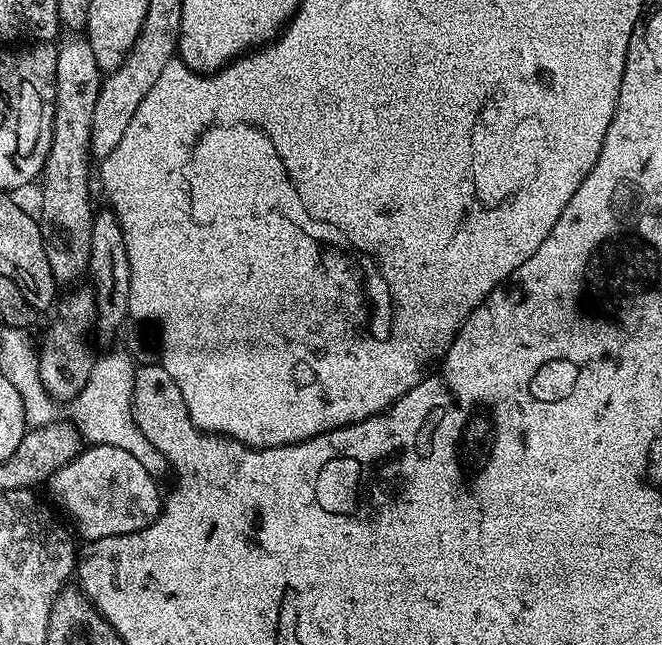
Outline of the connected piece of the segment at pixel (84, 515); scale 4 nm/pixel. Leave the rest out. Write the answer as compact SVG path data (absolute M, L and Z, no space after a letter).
M102 444L85 447L46 484L56 499L55 507L76 519L75 531L78 536L80 531L84 542L125 536L151 526L160 517L162 507L162 492L156 486L157 481L133 455Z

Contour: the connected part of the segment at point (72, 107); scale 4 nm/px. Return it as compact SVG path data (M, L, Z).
M87 38L68 40L56 54L56 105L48 156L44 159L44 205L38 223L50 258L50 270L57 285L68 286L87 273L94 207L88 201L88 160L92 156L94 102L102 83L102 73Z

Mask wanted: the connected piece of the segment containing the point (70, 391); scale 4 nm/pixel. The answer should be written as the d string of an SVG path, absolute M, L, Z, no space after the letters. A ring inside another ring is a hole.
M85 286L85 288L76 288L73 287L71 290L73 292L63 293L62 299L55 305L54 313L56 312L56 317L52 320L52 325L44 332L44 341L41 339L38 344L38 351L40 357L38 358L38 374L42 378L42 386L46 386L46 390L52 395L53 400L57 402L71 402L75 399L77 394L86 386L87 378L90 376L91 368L94 363L94 353L92 354L92 340L94 341L94 325L96 322L96 293L91 287Z

